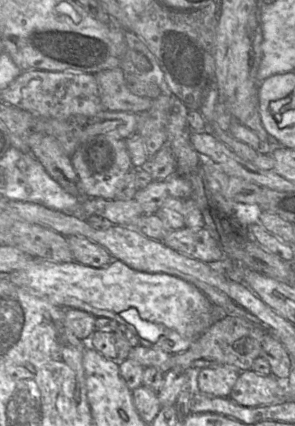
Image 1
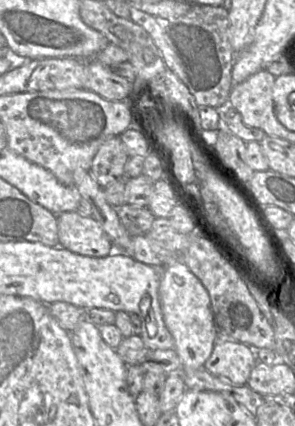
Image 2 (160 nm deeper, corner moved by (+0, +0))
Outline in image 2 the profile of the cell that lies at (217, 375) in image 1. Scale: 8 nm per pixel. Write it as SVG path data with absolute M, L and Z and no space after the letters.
M219 334L204 368L230 384L243 386L247 384L257 362L256 352L252 347Z

